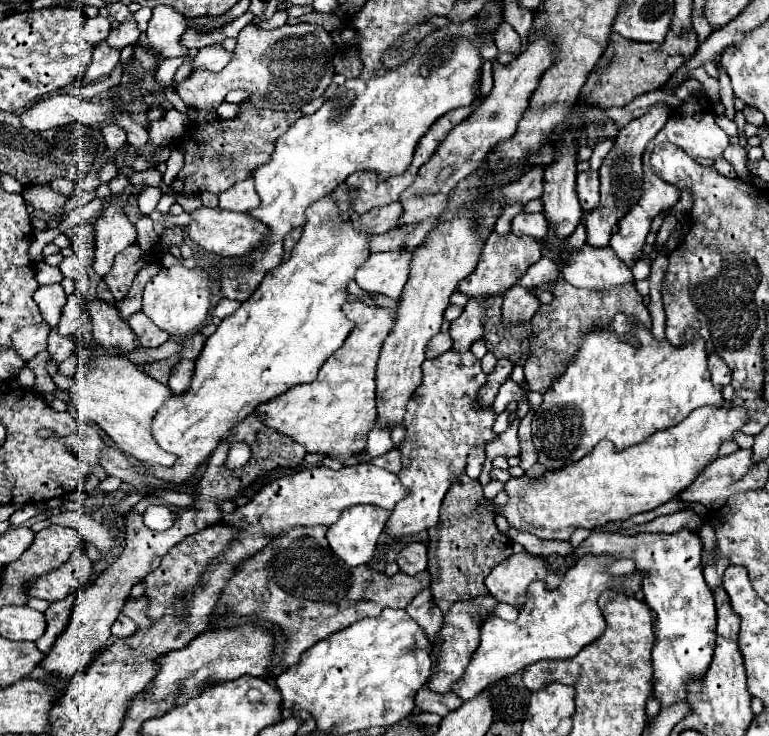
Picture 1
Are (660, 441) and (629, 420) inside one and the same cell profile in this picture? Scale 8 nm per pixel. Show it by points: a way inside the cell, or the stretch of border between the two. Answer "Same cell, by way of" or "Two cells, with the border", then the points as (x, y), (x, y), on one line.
Two cells, with the border (598, 444), (601, 440), (610, 440), (615, 450), (625, 450), (625, 448), (633, 446), (633, 444), (645, 441), (656, 431), (680, 424), (689, 414)

